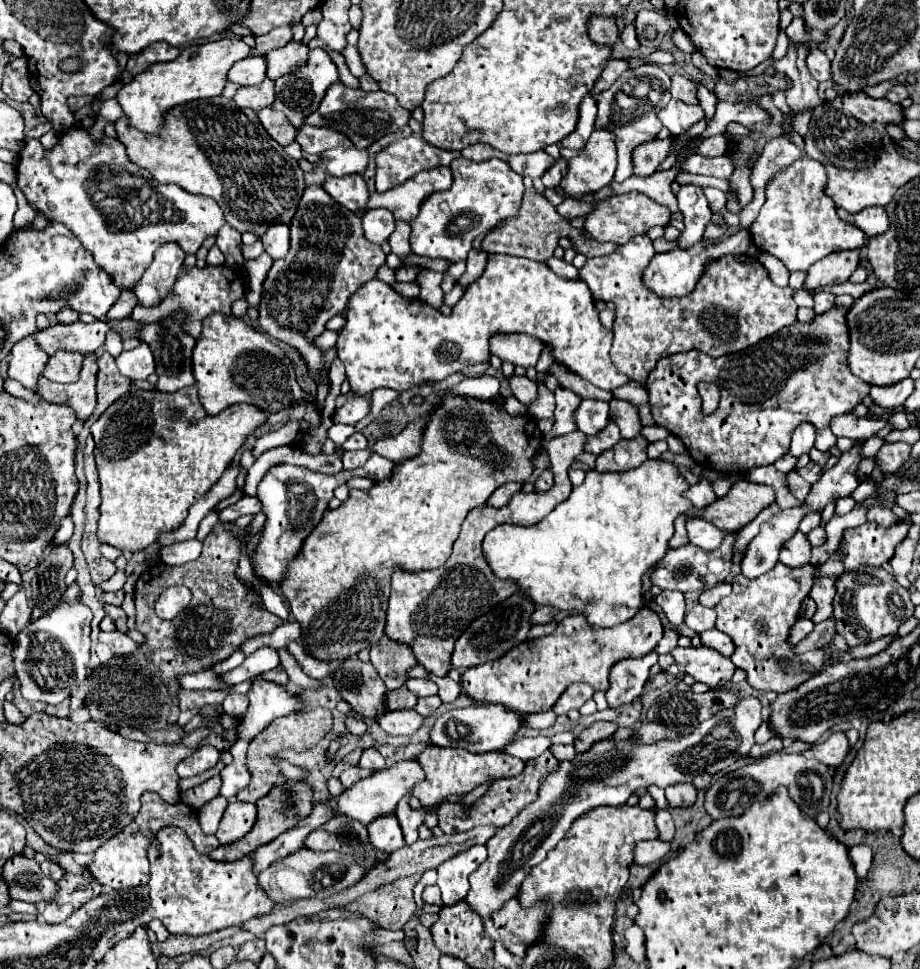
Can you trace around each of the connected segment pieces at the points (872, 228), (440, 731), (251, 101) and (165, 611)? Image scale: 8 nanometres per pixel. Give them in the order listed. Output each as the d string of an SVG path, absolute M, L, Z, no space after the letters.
M870 207L870 209L862 209L858 213L846 213L844 209L838 209L838 215L844 221L848 221L850 225L860 227L868 237L886 233L886 229L888 229L888 215L886 215L884 207Z
M470 705L464 709L452 709L438 717L430 739L440 747L462 747L470 753L488 753L488 751L504 751L514 737L524 727L524 719L518 713L510 713L502 709L502 705Z
M266 79L260 85L254 87L240 87L234 95L234 103L238 107L250 107L254 111L260 111L264 107L270 107L276 101L274 97L274 81Z
M170 587L156 601L156 613L162 619L172 619L190 603L190 591L186 587Z

